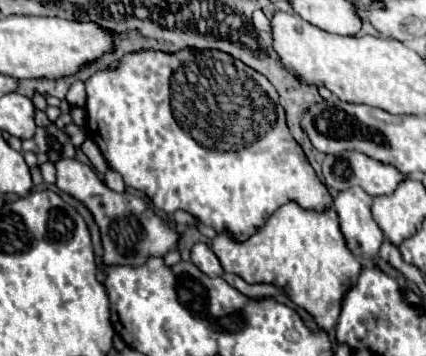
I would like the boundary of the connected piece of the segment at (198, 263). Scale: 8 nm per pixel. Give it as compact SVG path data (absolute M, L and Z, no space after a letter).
M195 243L191 247L191 263L195 263L195 267L199 267L209 277L221 277L223 275L223 269L219 265L219 259L203 243Z

